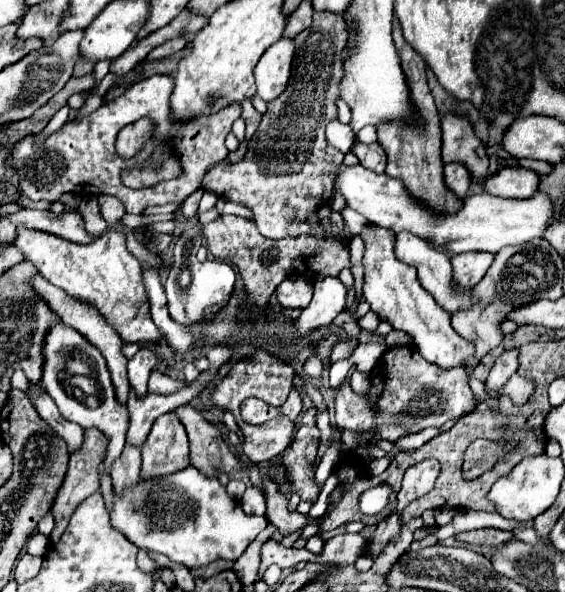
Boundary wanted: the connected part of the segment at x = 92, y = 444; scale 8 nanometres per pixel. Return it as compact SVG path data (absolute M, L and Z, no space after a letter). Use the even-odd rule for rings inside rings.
M87 429L87 431L85 431L85 443L83 443L83 447L81 447L79 451L75 451L75 453L71 455L65 481L63 481L63 485L59 487L57 499L53 501L53 507L51 507L51 515L55 517L55 527L53 527L51 535L49 535L49 541L51 541L51 543L57 543L57 539L61 539L61 533L65 531L65 527L67 527L67 523L69 523L69 517L73 515L73 511L77 509L77 505L79 505L81 501L85 501L87 497L91 497L91 495L99 489L97 467L99 467L103 455L105 455L105 451L107 451L107 439L105 439L105 435L103 435L101 431L97 431L97 429Z

